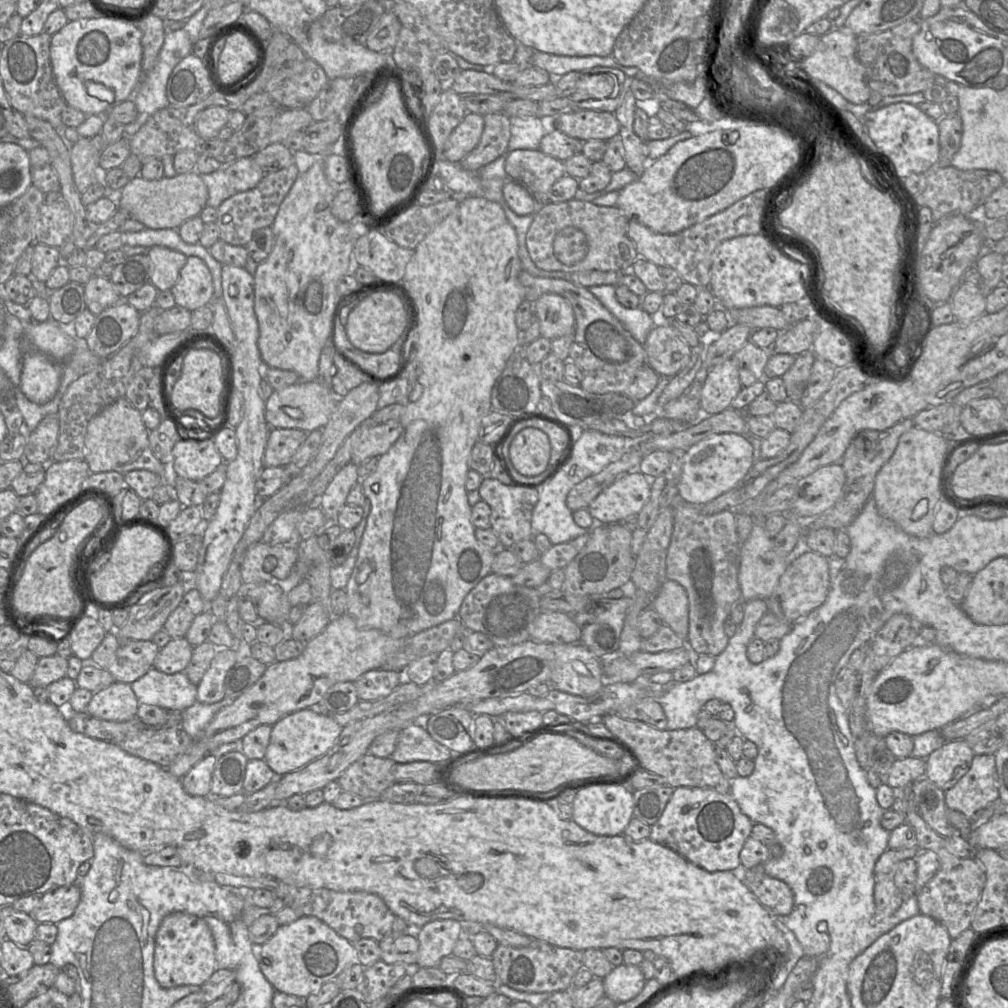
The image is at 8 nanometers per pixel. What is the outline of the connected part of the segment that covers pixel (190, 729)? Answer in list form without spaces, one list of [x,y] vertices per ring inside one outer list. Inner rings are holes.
[[[224,698],[223,700],[213,704],[196,702],[191,707],[181,712],[180,726],[194,741],[198,740],[203,735],[206,726],[214,716],[234,700],[235,699]]]

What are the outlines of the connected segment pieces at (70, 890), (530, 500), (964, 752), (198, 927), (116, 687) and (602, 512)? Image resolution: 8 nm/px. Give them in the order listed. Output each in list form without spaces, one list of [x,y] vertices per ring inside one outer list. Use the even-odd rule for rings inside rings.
[[[76,883],[62,886],[41,895],[39,905],[29,914],[38,923],[58,923],[73,915],[81,898]]]
[[[484,476],[478,491],[481,499],[490,507],[490,528],[498,537],[500,548],[510,548],[519,541],[533,538],[531,519],[538,501],[538,490],[505,485],[497,479]]]
[[[965,739],[946,741],[925,759],[925,777],[946,791],[967,773],[974,756]]]
[[[186,912],[163,918],[155,937],[154,975],[163,988],[203,985],[216,970],[215,943],[206,921]]]
[[[114,682],[93,694],[86,712],[101,720],[124,722],[136,718],[139,705],[131,685]]]
[[[638,470],[620,476],[604,489],[587,508],[595,523],[619,523],[621,520],[638,515],[651,494],[651,479]]]

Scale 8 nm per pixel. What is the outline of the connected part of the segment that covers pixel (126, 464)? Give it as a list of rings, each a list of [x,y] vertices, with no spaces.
[[[125,397],[116,400],[94,416],[87,426],[84,459],[89,466],[90,473],[115,471],[124,475],[134,470],[147,470],[161,476],[164,481],[169,480],[171,477],[169,467],[165,467],[152,453],[148,435],[149,431],[142,422],[142,412],[134,408]]]

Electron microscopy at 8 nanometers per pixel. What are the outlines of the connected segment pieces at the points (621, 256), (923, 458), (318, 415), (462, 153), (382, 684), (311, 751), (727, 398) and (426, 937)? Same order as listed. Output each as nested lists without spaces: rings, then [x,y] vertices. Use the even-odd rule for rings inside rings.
[[[569,200],[547,203],[535,212],[526,245],[531,260],[541,270],[565,273],[584,271],[627,272],[639,257],[628,236],[628,219],[618,207],[596,206],[592,202]]]
[[[914,426],[900,437],[892,457],[876,475],[872,497],[878,512],[883,517],[893,521],[909,535],[926,538],[934,533],[933,522],[940,502],[938,491],[939,468],[947,446],[948,442],[943,435]]]
[[[317,380],[302,381],[281,390],[274,390],[265,403],[265,419],[271,428],[300,429],[309,433],[322,430],[336,408],[338,399],[331,387]]]
[[[468,112],[447,139],[442,157],[453,163],[462,160],[478,145],[484,129],[484,116]]]
[[[382,669],[369,670],[353,683],[359,701],[377,700],[388,696],[400,684],[400,673]]]
[[[311,708],[298,710],[280,719],[272,727],[270,742],[264,760],[275,776],[283,776],[324,755],[334,745],[343,727],[330,715]]]
[[[731,358],[703,372],[700,377],[702,415],[718,414],[730,408],[731,402],[743,388],[738,368]]]
[[[443,919],[431,921],[417,930],[412,930],[419,943],[416,966],[438,967],[444,957],[452,955],[460,929],[460,921]]]

